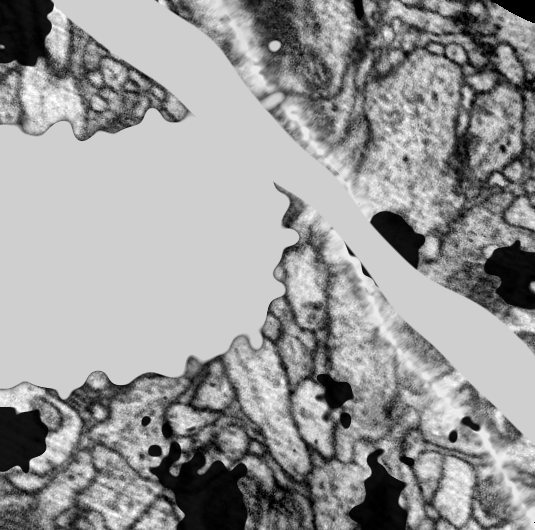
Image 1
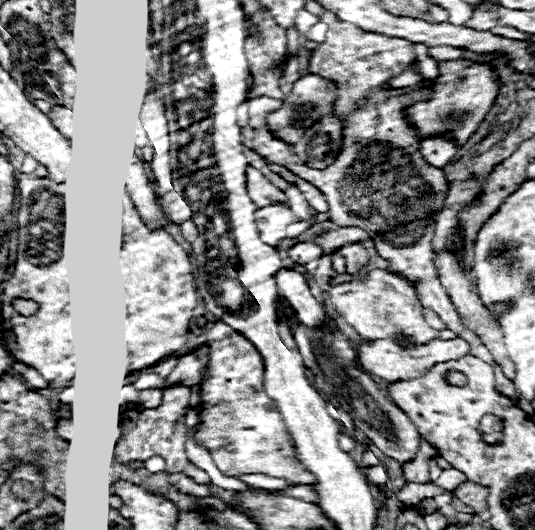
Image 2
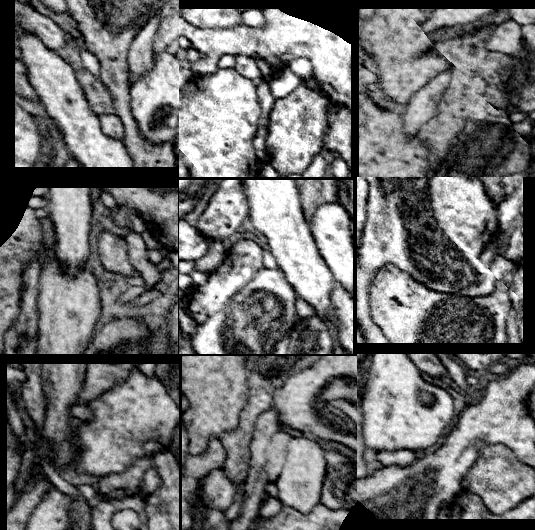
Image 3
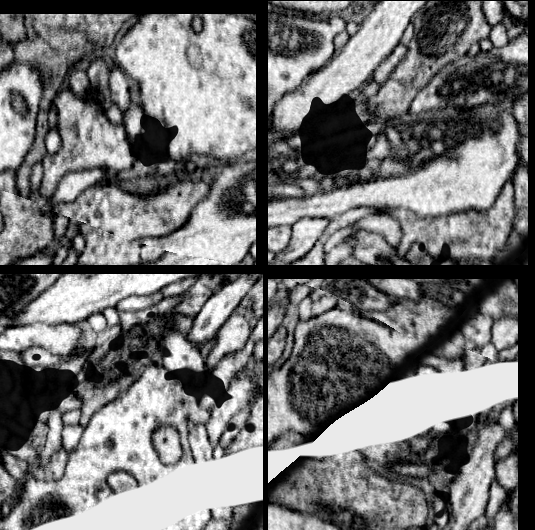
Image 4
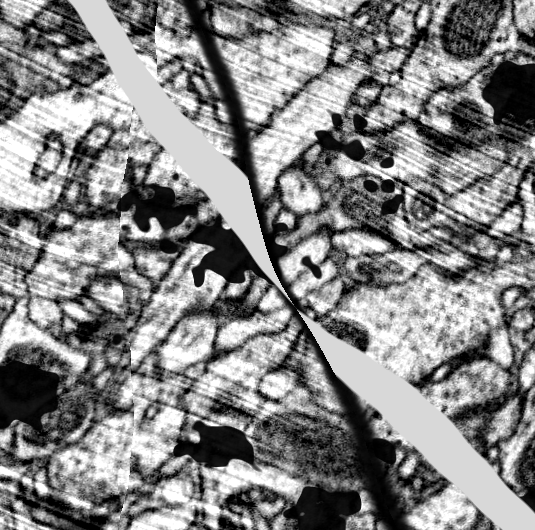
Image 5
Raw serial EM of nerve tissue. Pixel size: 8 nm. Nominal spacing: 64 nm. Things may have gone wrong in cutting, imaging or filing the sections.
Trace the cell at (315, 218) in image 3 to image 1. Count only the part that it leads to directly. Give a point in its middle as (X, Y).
(312, 405)

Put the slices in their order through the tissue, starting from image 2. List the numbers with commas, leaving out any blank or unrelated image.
2, 4, 5, 1, 3

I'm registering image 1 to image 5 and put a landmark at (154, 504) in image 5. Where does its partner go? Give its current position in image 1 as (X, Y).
(432, 491)

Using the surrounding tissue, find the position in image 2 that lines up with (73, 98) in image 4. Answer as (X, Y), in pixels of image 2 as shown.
(127, 438)

